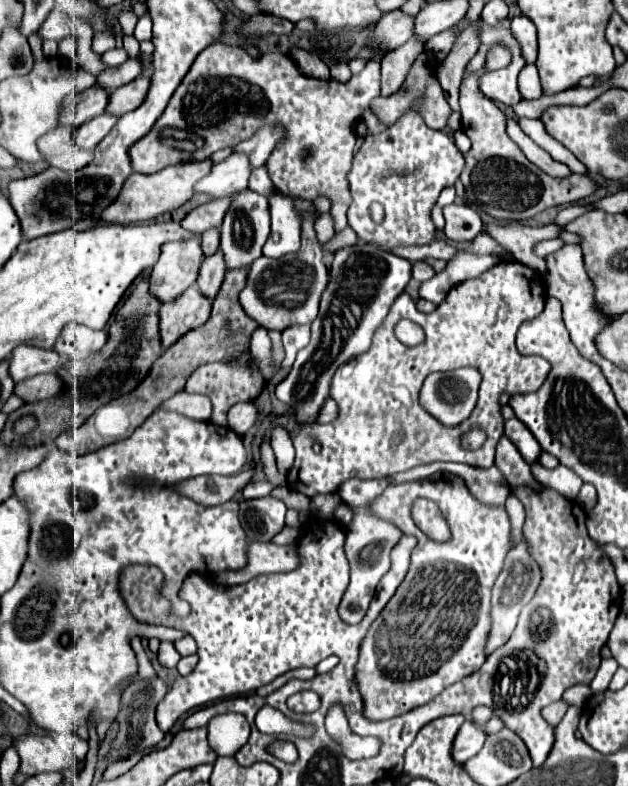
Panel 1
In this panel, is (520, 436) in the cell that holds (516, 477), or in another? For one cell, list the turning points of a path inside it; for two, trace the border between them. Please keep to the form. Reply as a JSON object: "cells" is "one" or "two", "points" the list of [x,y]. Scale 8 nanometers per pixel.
{"cells":"two","points":[[505,435],[517,447],[523,460],[530,465]]}

